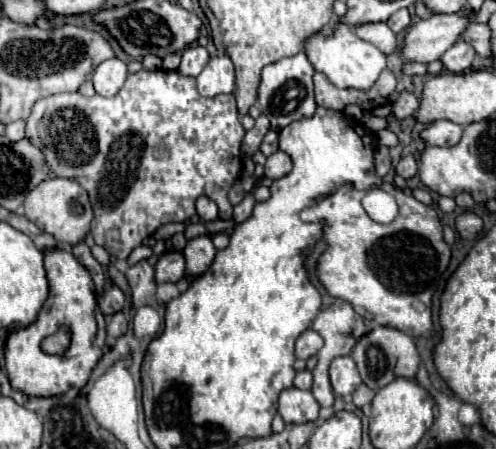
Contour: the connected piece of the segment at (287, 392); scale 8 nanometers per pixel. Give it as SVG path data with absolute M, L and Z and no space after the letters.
M292 387L292 389L284 389L278 397L278 413L282 415L284 423L316 421L318 411L320 411L320 405L310 391Z

